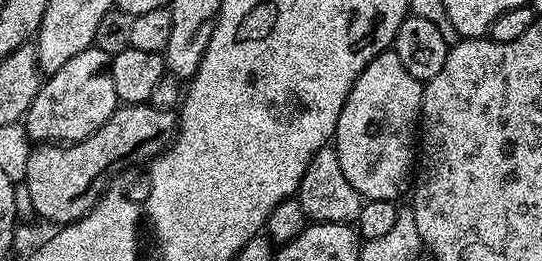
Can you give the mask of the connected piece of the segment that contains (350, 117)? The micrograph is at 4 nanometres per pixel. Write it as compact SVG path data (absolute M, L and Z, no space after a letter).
M392 50L380 52L351 86L351 94L347 94L347 102L343 102L343 110L339 114L335 147L339 166L343 166L343 175L365 200L396 201L397 195L405 187L405 191L410 187L411 173L415 168L415 145L419 140L422 91L422 81L410 74L407 66L399 62L399 54Z

